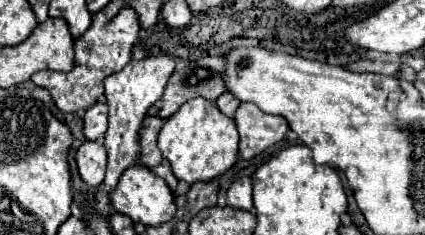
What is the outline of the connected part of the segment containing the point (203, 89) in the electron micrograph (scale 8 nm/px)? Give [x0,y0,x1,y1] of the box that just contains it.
[148,55,228,119]

